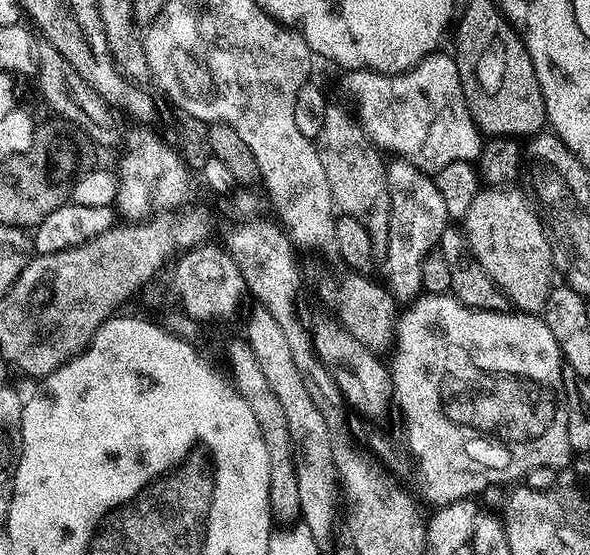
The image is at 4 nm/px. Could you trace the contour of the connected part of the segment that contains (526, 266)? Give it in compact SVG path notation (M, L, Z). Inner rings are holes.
M490 185L479 190L464 220L466 240L484 273L492 277L519 312L542 313L545 312L550 289L556 283L550 238L546 236L546 228L542 226L531 200L516 188L514 185Z

